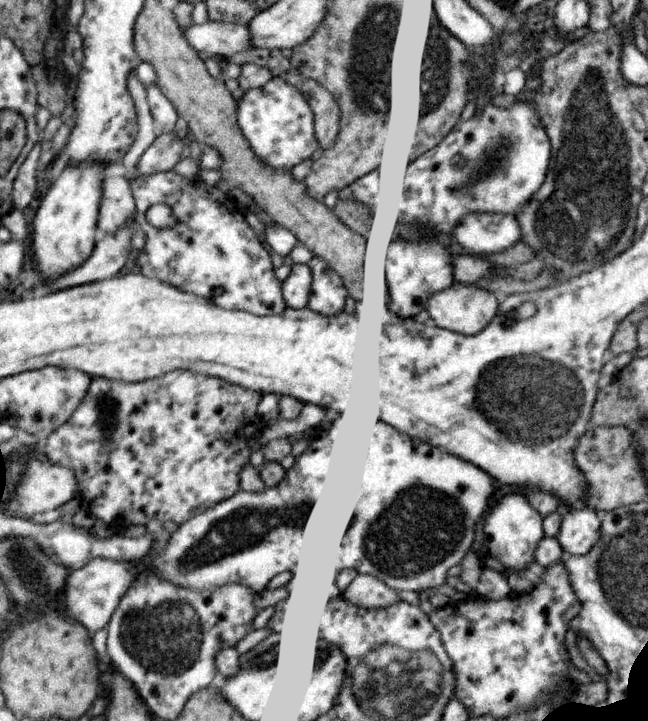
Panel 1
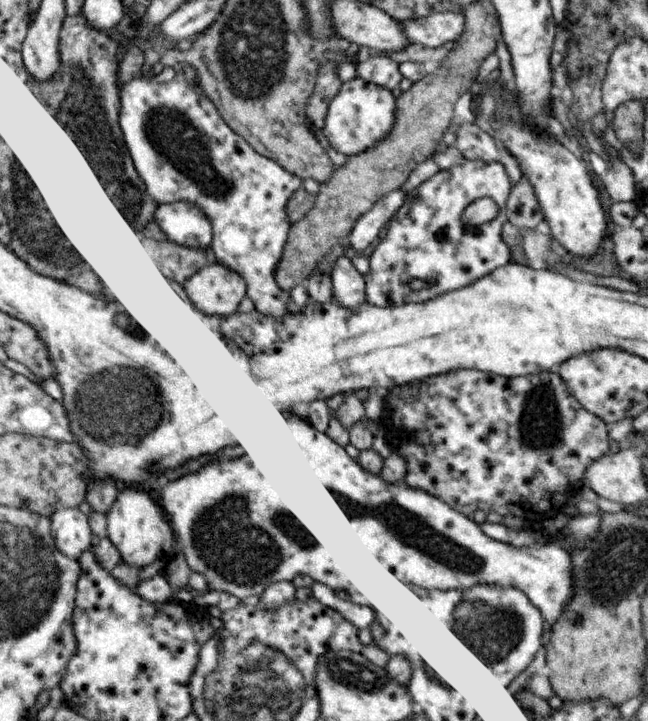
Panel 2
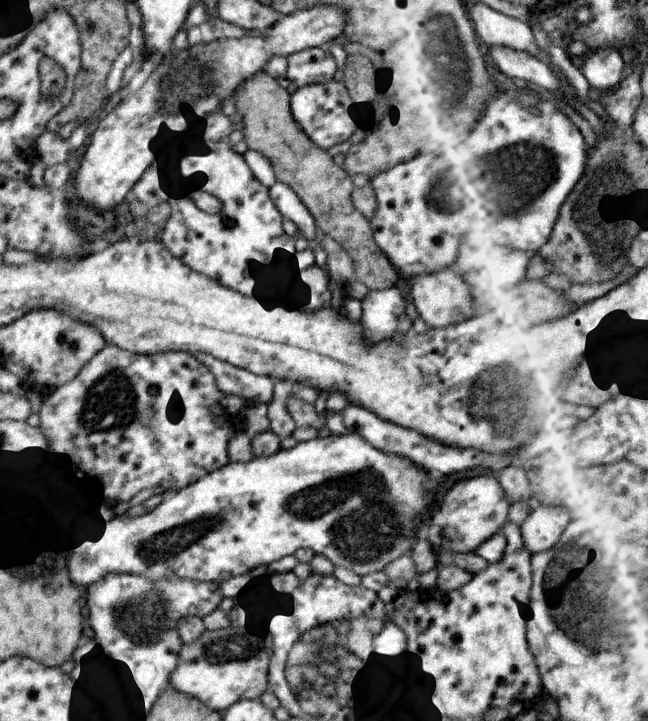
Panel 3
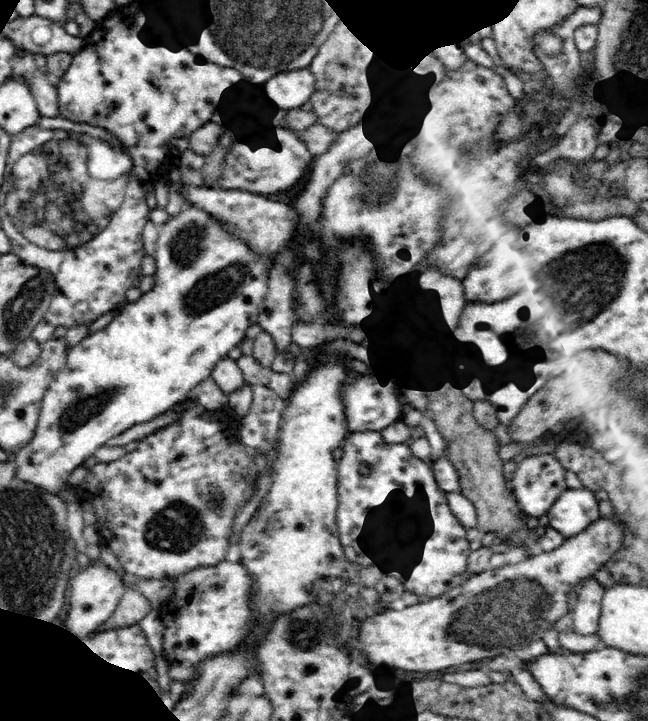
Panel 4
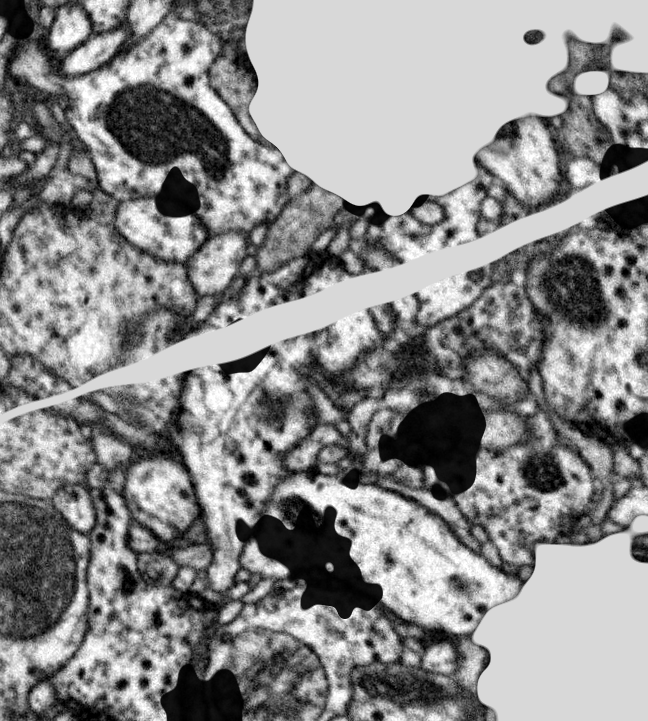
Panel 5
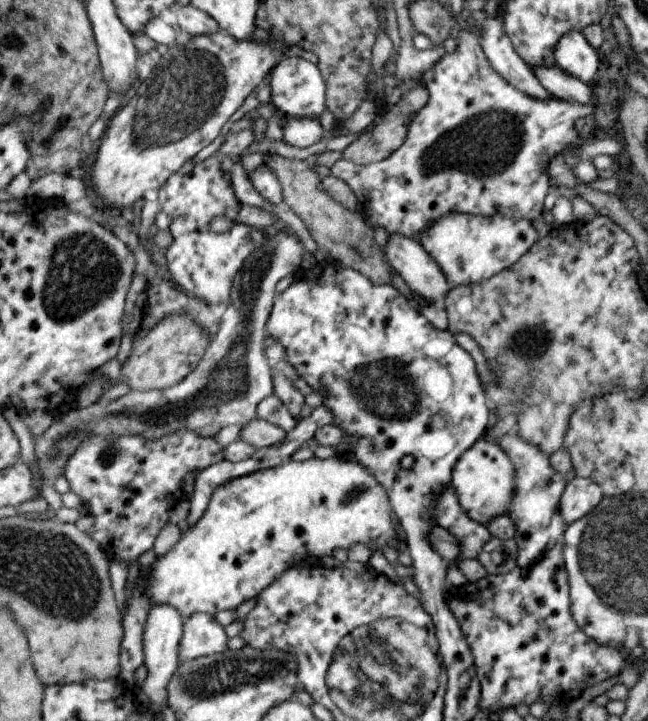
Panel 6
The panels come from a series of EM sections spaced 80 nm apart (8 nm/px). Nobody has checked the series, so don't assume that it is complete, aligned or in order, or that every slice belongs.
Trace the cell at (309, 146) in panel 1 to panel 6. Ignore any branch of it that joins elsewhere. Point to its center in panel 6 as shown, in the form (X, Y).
(301, 133)

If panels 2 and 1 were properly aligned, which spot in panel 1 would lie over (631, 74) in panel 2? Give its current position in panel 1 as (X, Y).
(6, 76)

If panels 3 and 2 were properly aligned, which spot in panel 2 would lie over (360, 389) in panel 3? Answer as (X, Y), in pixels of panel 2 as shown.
(292, 383)

